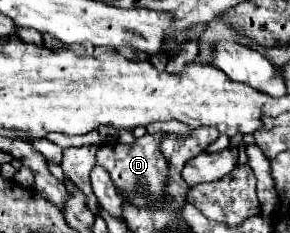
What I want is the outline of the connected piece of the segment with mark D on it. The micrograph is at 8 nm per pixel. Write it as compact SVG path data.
M161 133L157 135L143 135L135 139L133 145L123 145L123 143L109 143L103 145L97 151L97 163L105 167L119 191L119 195L135 205L151 205L163 201L163 189L167 183L167 173L169 173L169 163L165 161L161 149Z

